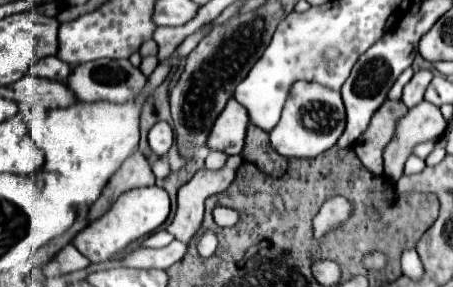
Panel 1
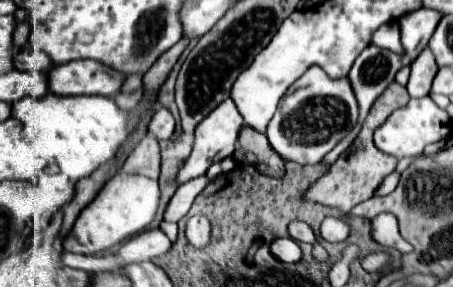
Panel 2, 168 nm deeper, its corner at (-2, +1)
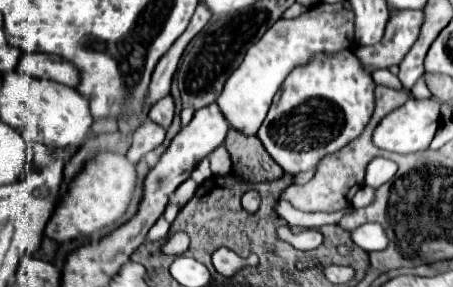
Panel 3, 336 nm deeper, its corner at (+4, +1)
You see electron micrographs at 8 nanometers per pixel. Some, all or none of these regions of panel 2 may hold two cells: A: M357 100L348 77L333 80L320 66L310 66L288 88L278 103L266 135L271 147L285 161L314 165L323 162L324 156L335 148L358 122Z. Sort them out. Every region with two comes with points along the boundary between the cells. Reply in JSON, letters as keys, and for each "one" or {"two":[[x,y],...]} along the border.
{"A":"one"}

